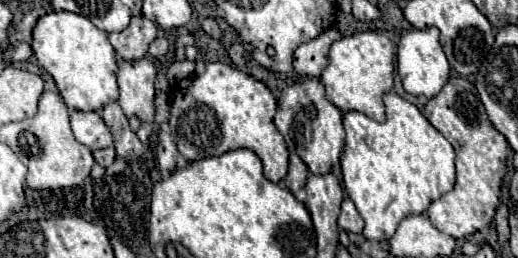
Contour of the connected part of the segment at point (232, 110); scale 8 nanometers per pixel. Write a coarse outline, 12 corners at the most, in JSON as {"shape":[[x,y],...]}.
{"shape":[[207,62],[173,92],[185,160],[235,148],[285,178],[277,100],[231,64]]}

